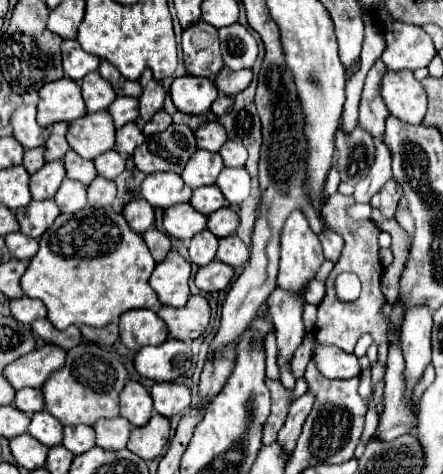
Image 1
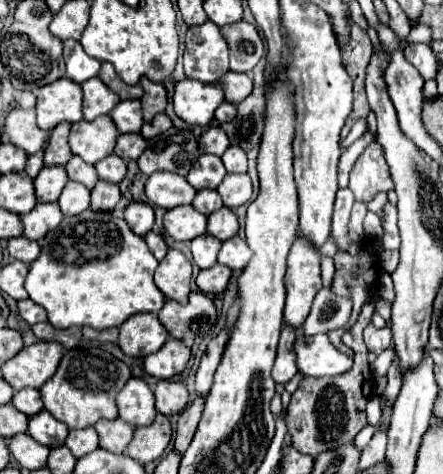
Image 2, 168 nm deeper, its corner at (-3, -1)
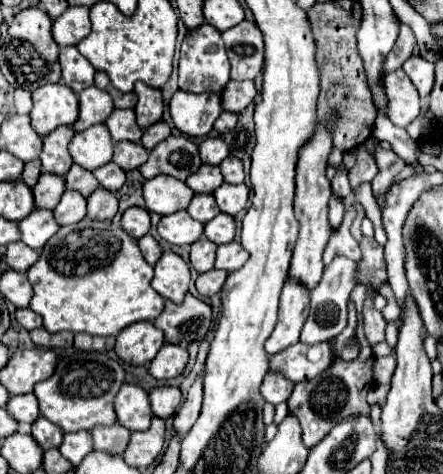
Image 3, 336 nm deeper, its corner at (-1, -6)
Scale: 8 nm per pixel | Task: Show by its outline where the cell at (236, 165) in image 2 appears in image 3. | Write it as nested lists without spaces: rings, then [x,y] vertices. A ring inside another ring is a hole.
[[[234,155],[226,157],[226,159],[220,163],[220,169],[222,169],[224,181],[228,181],[230,185],[238,185],[240,181],[244,181],[244,167],[242,167],[242,161],[236,159]]]

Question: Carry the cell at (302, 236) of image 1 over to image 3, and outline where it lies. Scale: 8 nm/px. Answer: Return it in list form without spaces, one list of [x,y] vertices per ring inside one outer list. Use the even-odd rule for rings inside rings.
[[[292,279],[286,281],[280,295],[280,311],[278,311],[276,329],[264,345],[270,355],[298,343],[304,319],[308,317],[308,295],[310,291],[306,287],[300,287],[300,283]]]

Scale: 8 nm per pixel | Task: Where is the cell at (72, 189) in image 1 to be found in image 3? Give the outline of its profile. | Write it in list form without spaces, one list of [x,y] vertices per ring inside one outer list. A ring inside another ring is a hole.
[[[66,189],[58,207],[54,209],[54,217],[56,217],[58,225],[78,223],[80,219],[86,217],[86,199],[78,191]]]

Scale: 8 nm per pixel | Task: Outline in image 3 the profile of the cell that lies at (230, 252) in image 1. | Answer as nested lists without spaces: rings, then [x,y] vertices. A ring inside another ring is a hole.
[[[226,243],[218,247],[218,255],[216,255],[216,269],[224,269],[224,271],[236,271],[240,269],[244,263],[248,261],[248,251],[238,243]]]

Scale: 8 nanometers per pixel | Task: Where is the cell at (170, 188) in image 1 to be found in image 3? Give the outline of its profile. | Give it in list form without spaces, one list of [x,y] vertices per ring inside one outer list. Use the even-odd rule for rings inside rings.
[[[156,175],[156,179],[144,183],[146,209],[158,215],[170,215],[186,209],[192,197],[192,189],[184,181],[170,175]]]

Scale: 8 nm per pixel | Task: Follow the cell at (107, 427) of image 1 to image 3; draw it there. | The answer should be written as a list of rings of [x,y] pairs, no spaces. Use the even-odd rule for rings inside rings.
[[[114,423],[110,427],[96,425],[92,429],[92,437],[94,437],[94,449],[96,451],[104,451],[110,455],[122,455],[124,449],[128,447],[130,431],[126,427],[122,427],[120,423]]]

